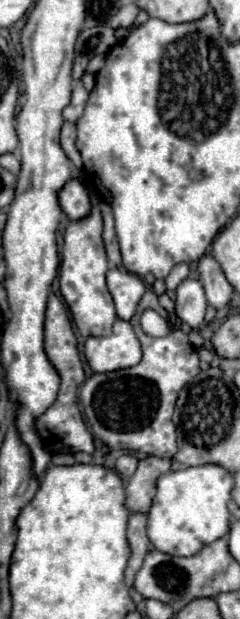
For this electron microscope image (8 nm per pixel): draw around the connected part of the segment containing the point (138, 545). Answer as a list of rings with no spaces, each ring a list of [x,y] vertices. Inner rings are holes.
[[[132,514],[128,520],[128,542],[132,556],[126,566],[126,586],[132,588],[134,576],[140,570],[140,564],[144,562],[144,556],[150,550],[150,542],[146,536],[146,514]]]

